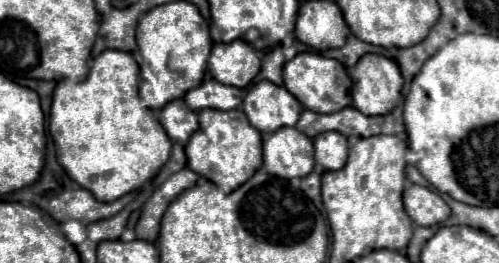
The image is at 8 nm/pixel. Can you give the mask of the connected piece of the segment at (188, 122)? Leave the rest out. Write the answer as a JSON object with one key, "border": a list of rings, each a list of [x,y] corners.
{"border":[[[182,98],[172,100],[158,114],[160,124],[168,132],[168,136],[180,144],[186,144],[188,138],[198,130],[198,115],[194,110],[188,110]]]}

